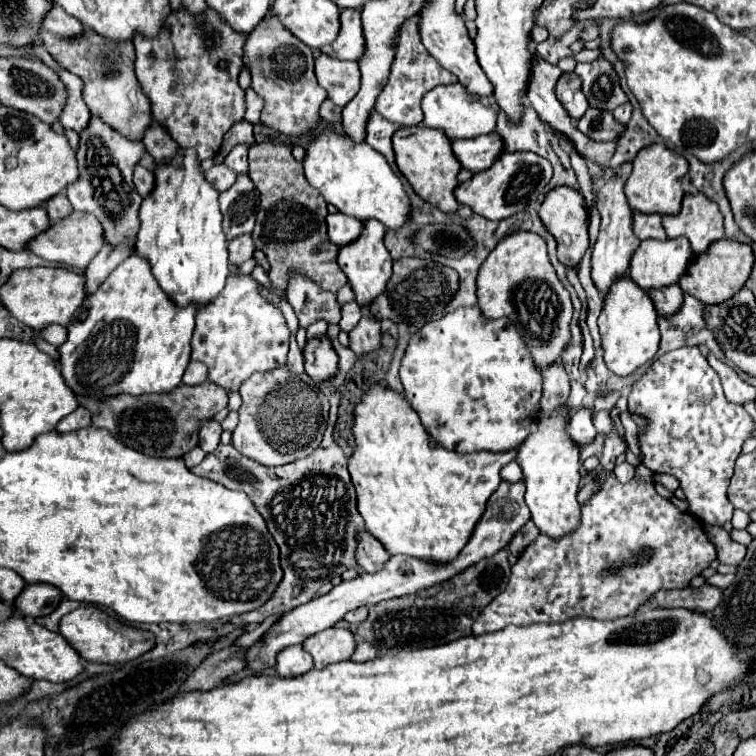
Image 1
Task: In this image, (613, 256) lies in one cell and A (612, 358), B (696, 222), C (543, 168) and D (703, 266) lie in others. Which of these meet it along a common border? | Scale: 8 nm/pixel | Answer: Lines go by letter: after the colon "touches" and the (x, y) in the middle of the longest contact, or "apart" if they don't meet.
A: touches (613, 281)
B: apart
C: apart
D: apart

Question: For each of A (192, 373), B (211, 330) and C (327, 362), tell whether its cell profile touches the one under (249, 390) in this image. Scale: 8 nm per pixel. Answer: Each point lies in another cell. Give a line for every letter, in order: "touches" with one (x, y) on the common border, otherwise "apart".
A: apart
B: touches (261, 371)
C: touches (311, 377)

